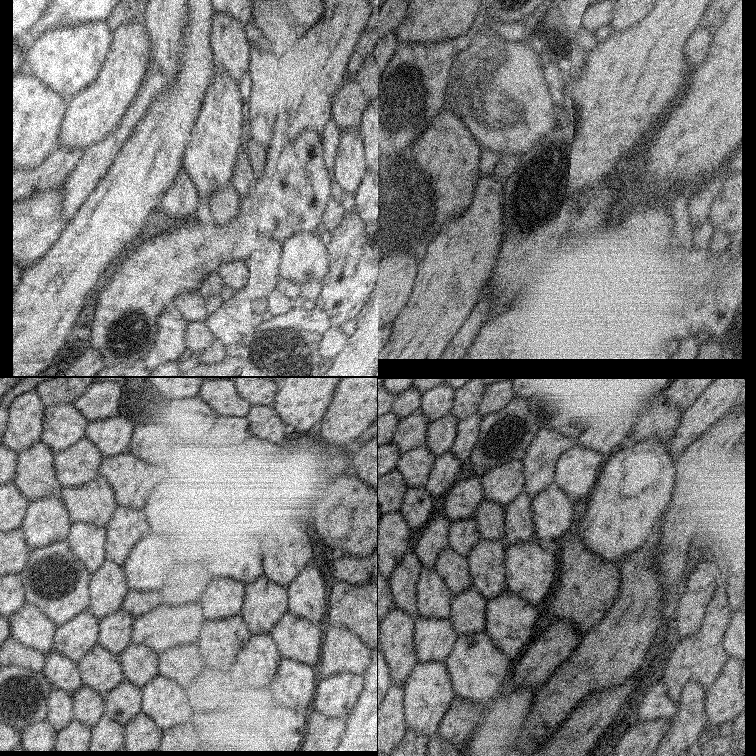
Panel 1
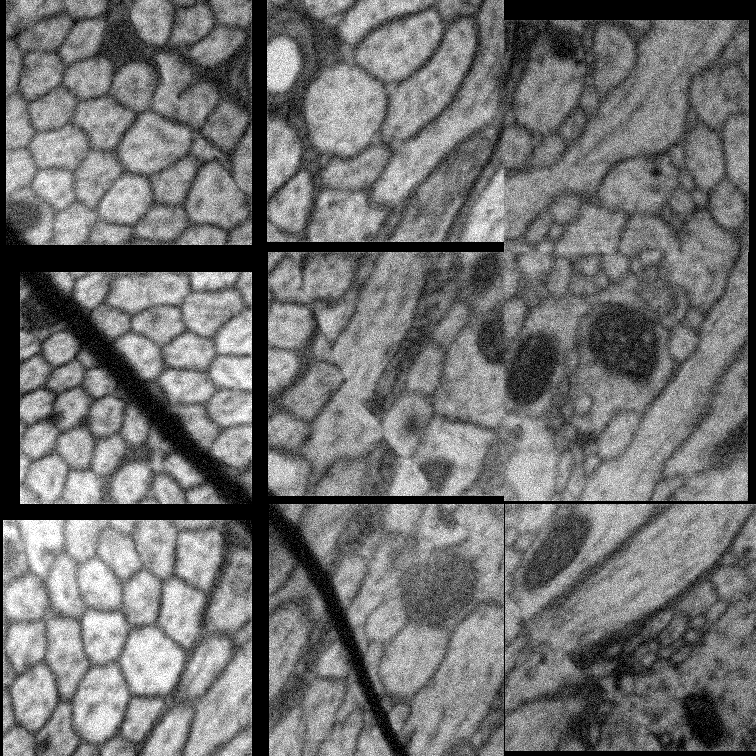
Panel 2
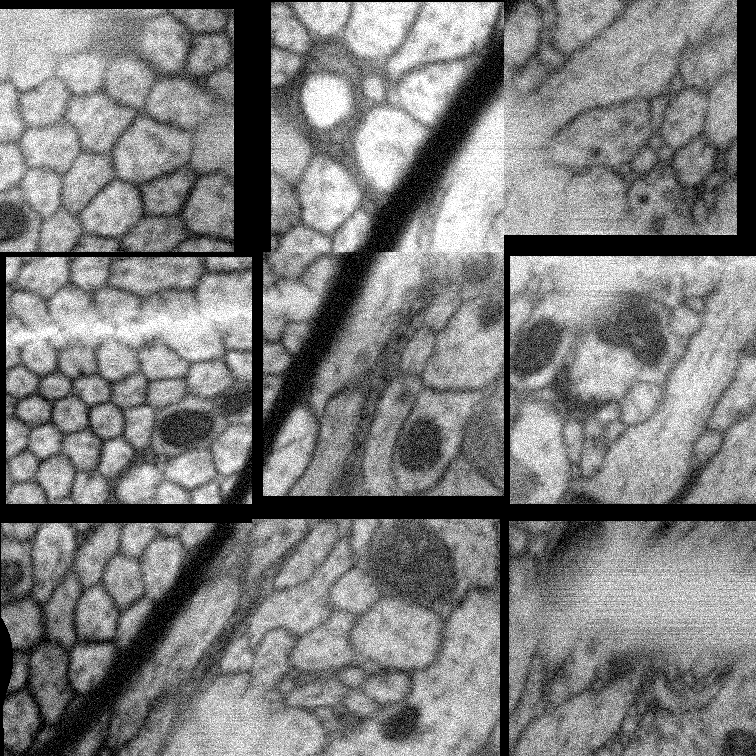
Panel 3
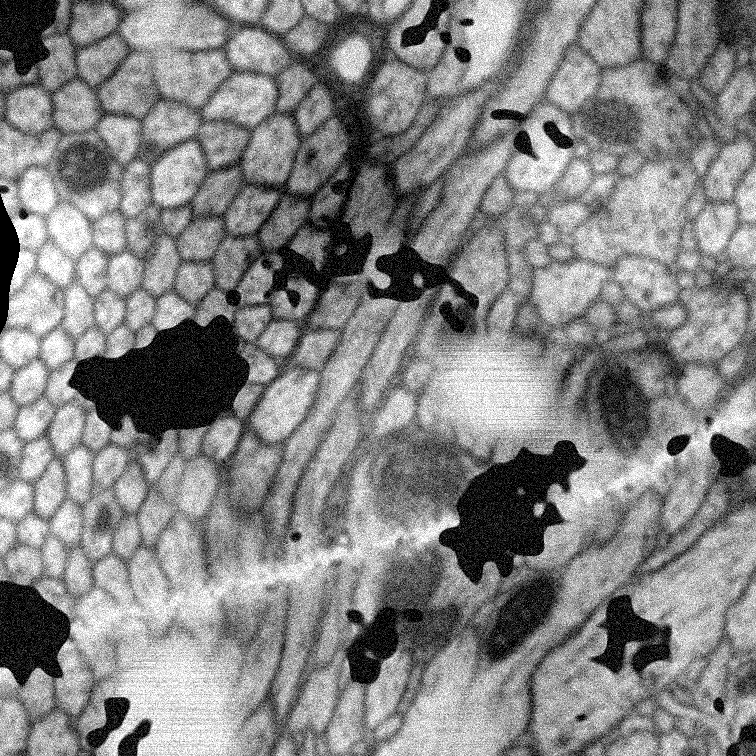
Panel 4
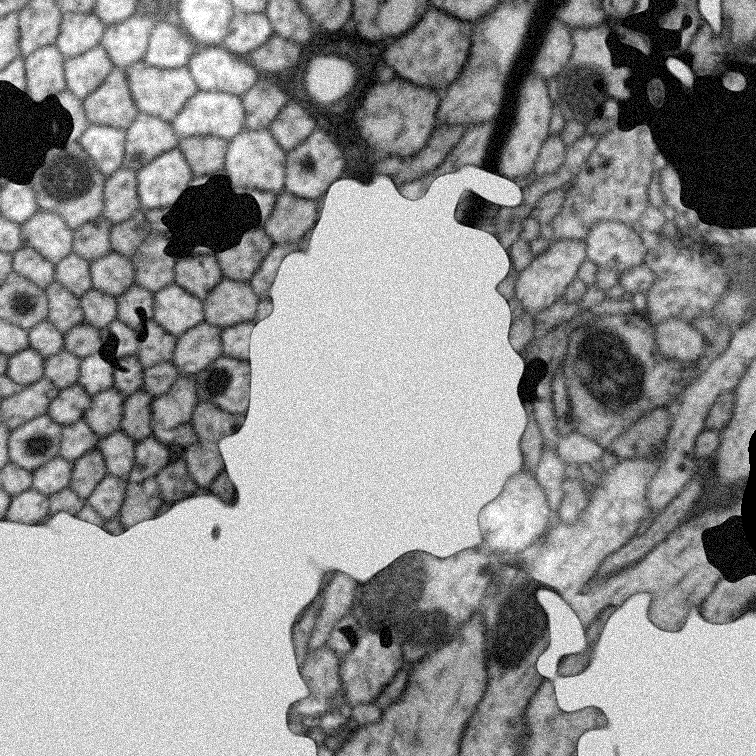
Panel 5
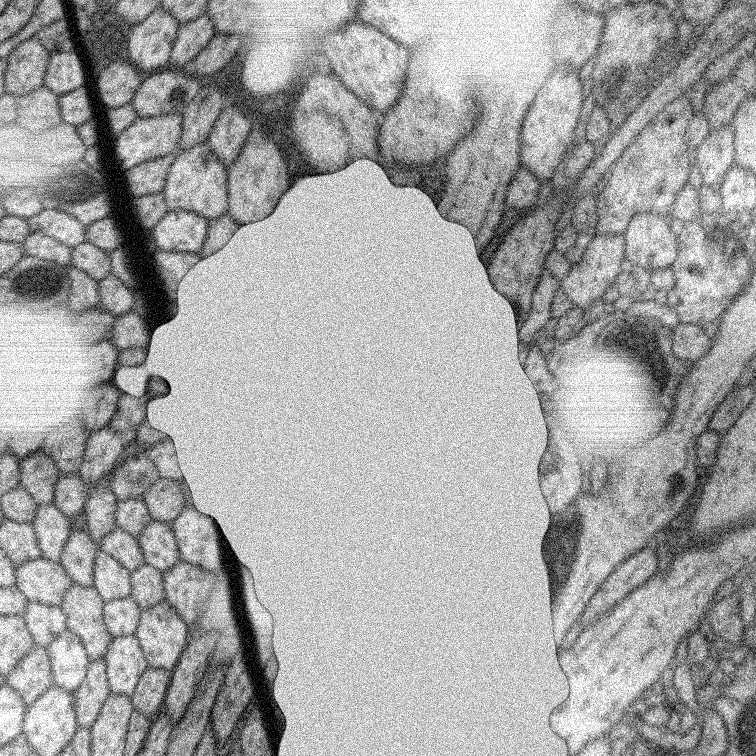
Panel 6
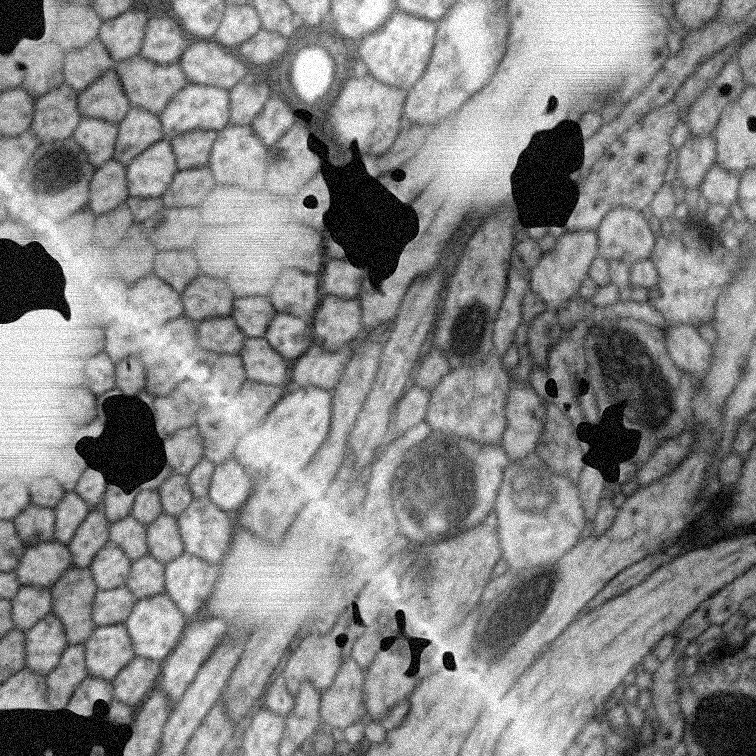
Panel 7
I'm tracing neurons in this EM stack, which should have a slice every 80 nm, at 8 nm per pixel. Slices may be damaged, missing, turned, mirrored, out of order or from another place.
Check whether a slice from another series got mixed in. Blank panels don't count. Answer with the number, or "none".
none

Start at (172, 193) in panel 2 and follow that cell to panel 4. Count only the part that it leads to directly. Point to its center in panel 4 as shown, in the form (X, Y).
(223, 144)

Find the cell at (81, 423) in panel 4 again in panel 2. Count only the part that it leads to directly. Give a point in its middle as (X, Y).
(71, 406)

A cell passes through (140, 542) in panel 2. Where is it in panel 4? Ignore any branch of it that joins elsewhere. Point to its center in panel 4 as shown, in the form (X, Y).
(149, 582)

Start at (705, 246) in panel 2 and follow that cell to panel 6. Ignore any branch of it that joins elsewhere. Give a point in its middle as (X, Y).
(707, 279)

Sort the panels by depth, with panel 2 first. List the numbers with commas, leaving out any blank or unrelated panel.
2, 3, 1, 6, 7, 5, 4

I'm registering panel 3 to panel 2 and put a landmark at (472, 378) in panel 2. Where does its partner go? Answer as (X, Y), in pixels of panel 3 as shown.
(459, 347)

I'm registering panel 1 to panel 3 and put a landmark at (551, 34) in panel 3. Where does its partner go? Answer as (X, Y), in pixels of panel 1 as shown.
(249, 114)

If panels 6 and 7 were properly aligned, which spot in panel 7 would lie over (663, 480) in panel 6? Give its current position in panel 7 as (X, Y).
(673, 504)

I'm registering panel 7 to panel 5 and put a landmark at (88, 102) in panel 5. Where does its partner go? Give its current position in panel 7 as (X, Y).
(90, 93)

